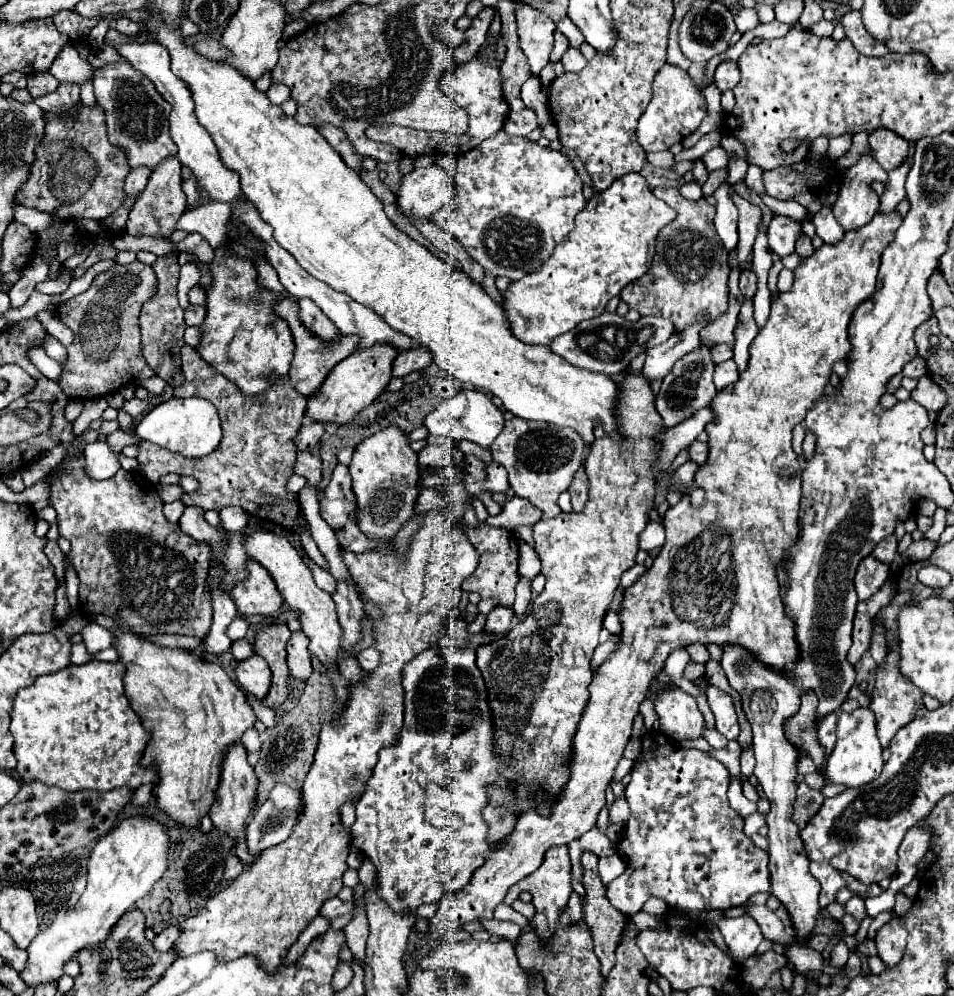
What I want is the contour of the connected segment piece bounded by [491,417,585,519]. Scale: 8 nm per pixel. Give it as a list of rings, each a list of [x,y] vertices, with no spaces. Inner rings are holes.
[[[513,417],[511,421],[505,421],[503,431],[491,445],[491,455],[497,463],[501,463],[509,473],[509,485],[515,491],[517,497],[525,497],[535,507],[543,511],[543,517],[555,517],[561,513],[557,507],[559,493],[567,491],[577,469],[583,463],[583,449],[585,443],[579,435],[575,435],[575,441],[569,445],[561,445],[559,429],[545,421],[527,421],[521,417]],[[575,443],[575,447],[571,447]]]

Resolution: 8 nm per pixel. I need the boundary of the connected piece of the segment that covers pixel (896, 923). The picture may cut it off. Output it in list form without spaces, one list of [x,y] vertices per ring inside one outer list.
[[[893,917],[889,923],[885,923],[877,931],[877,937],[875,937],[877,955],[881,957],[881,961],[887,967],[897,965],[897,961],[903,957],[905,939],[907,939],[907,931],[905,931],[905,927],[903,927],[899,917]]]

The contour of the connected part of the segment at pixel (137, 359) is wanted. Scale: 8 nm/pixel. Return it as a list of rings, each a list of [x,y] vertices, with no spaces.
[[[133,261],[131,265],[113,265],[109,271],[99,273],[85,293],[57,305],[59,319],[75,335],[67,347],[67,361],[61,365],[59,379],[59,387],[69,399],[97,399],[141,377],[155,375],[141,353],[139,329],[141,305],[155,293],[157,277],[151,265]]]

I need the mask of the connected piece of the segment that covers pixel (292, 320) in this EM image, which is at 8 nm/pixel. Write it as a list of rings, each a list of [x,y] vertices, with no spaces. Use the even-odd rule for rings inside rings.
[[[281,299],[273,307],[275,307],[277,315],[281,315],[289,323],[289,327],[293,331],[293,337],[295,337],[295,347],[297,349],[295,349],[295,357],[293,357],[293,363],[291,363],[289,381],[291,381],[291,385],[299,393],[303,393],[305,397],[309,397],[309,395],[313,395],[321,387],[321,383],[325,381],[325,377],[329,375],[329,371],[339,363],[339,359],[345,359],[345,357],[349,357],[355,351],[357,339],[341,335],[335,343],[323,343],[321,339],[315,339],[309,331],[305,331],[305,327],[299,323],[299,319],[297,319],[297,303],[293,303],[289,299]]]

